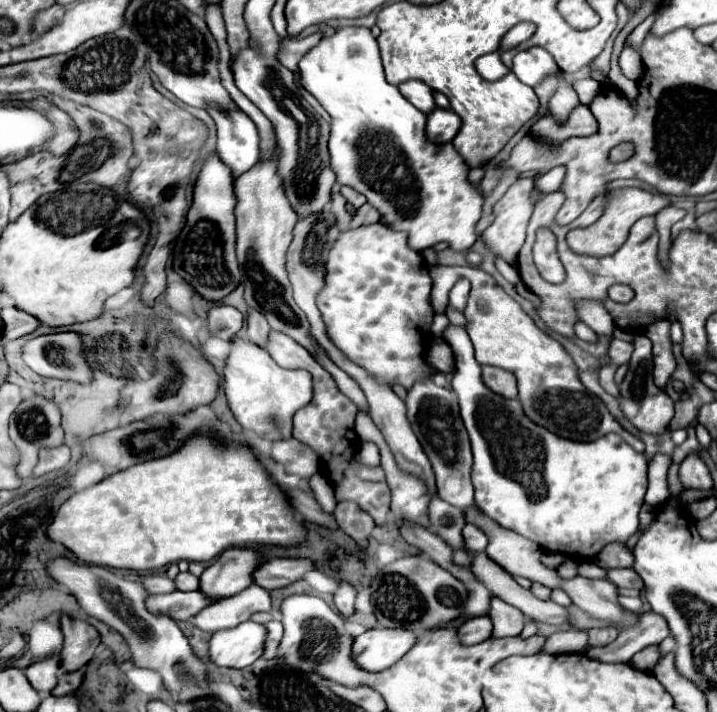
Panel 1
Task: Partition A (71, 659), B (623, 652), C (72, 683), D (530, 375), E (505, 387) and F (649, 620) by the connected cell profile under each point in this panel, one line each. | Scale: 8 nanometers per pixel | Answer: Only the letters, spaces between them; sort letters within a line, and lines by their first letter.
A
B F
C
D
E

